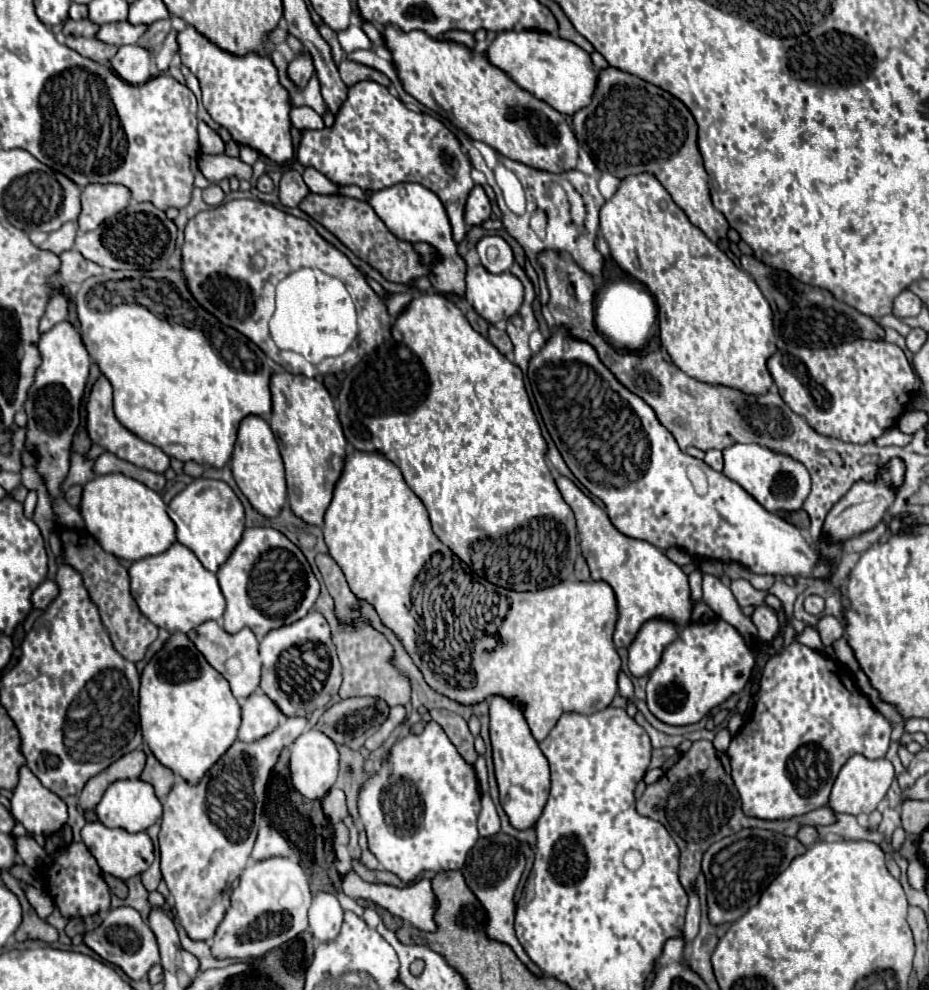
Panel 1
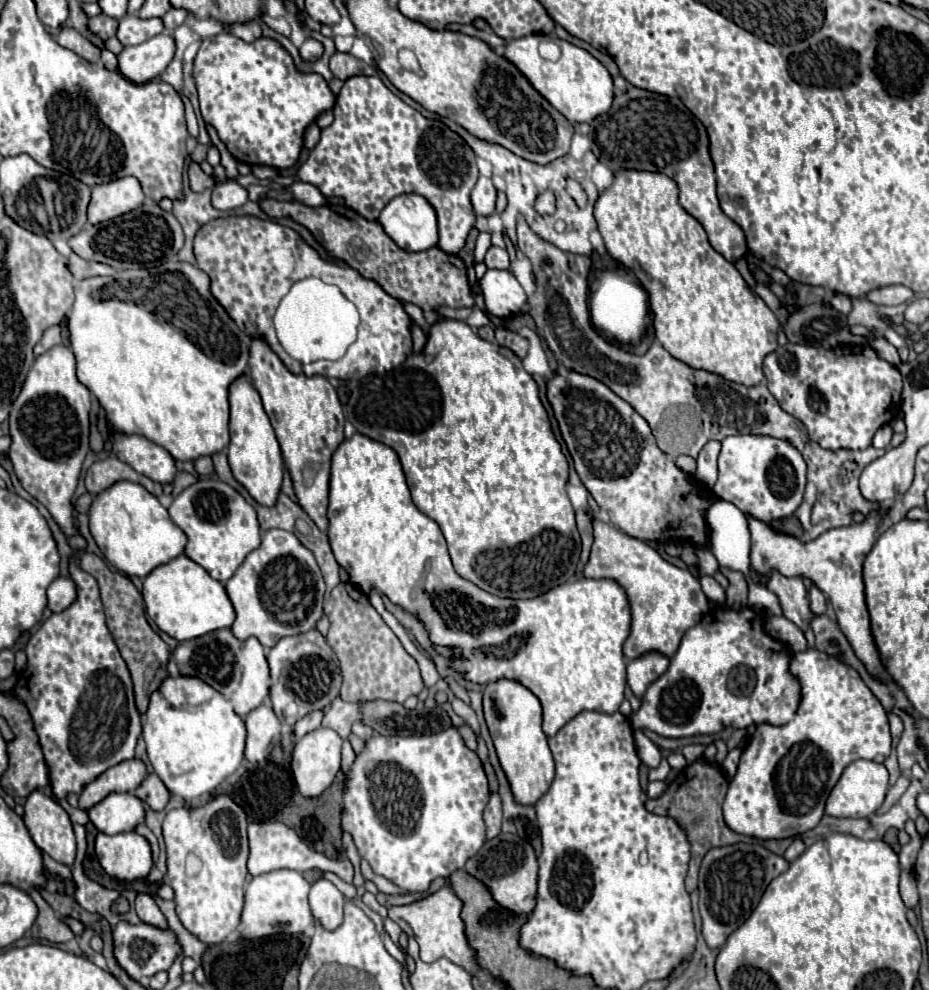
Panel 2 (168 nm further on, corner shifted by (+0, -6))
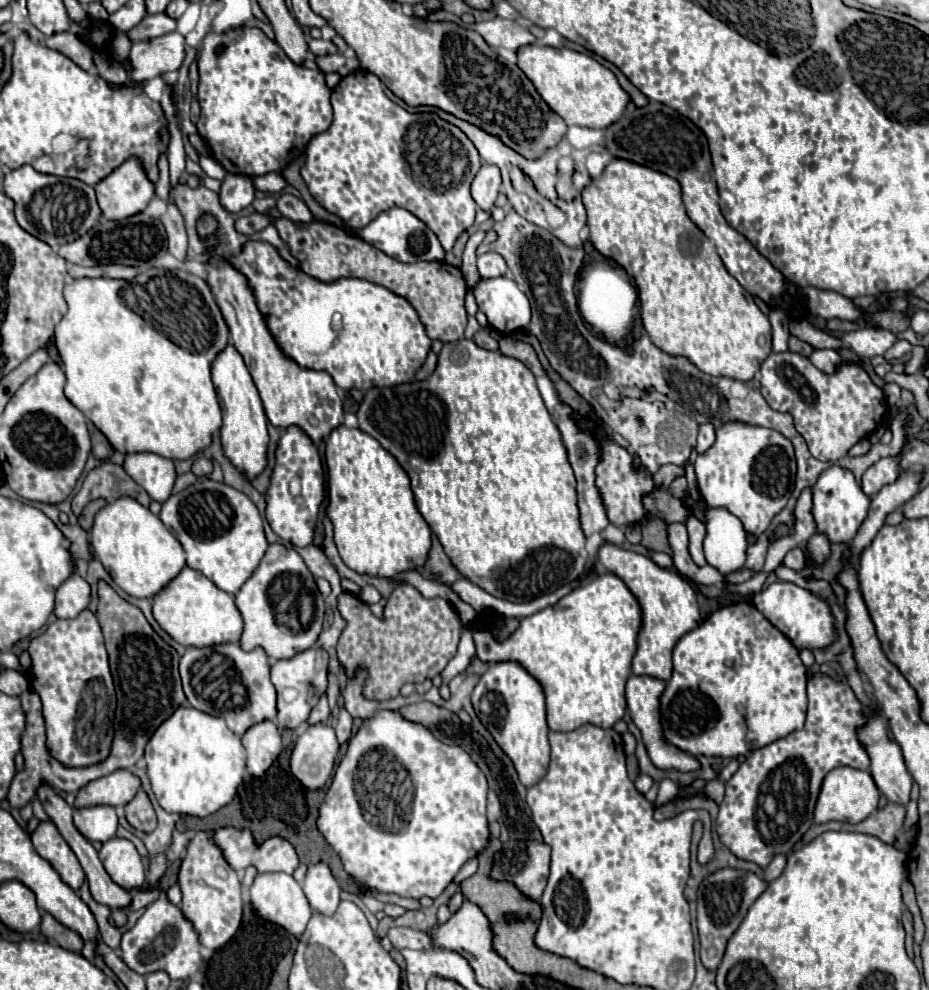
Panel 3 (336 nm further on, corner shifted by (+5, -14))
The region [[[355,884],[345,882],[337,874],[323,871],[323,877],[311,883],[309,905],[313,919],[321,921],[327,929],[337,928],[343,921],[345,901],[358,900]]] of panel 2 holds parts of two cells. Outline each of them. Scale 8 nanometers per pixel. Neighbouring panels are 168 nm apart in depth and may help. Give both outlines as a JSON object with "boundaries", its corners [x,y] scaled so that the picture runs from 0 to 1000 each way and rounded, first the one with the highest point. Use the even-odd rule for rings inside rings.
{"boundaries":[[[[348,880],[348,886],[355,889],[364,897],[364,899],[368,901],[372,909],[385,909],[382,893],[367,889],[363,883],[358,883],[355,880]]],[[[346,886],[335,892],[333,914],[337,928],[344,929],[352,938],[368,933],[371,910],[368,901],[352,887]]]]}

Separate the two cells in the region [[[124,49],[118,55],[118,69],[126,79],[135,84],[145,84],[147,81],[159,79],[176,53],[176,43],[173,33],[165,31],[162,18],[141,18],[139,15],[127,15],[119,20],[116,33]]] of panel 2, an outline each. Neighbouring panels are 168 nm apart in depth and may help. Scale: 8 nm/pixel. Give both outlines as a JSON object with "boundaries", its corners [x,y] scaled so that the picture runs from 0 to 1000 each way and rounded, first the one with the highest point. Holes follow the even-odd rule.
{"boundaries":[[[[137,15],[128,20],[128,27],[125,33],[129,43],[136,46],[145,46],[157,42],[160,38],[178,31],[178,24],[174,18],[152,18],[150,15]]],[[[174,31],[153,44],[136,46],[127,56],[127,70],[140,83],[156,85],[171,80],[188,54],[186,33]]]]}

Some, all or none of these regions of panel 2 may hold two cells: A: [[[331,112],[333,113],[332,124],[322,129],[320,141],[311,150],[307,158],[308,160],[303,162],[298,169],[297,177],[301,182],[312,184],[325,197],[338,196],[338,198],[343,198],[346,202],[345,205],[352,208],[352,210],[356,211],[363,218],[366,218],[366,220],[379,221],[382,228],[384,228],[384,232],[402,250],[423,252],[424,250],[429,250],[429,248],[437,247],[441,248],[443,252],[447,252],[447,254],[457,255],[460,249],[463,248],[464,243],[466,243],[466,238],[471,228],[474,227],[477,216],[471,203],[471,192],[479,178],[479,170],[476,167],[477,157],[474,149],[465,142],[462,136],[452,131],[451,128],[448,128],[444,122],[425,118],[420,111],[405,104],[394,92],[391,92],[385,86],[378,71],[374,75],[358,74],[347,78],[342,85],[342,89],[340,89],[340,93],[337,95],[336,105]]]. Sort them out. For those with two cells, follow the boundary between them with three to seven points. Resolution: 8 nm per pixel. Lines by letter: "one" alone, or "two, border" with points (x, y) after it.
A: two, border (378, 220), (381, 210), (396, 195), (418, 193), (435, 212), (437, 246)

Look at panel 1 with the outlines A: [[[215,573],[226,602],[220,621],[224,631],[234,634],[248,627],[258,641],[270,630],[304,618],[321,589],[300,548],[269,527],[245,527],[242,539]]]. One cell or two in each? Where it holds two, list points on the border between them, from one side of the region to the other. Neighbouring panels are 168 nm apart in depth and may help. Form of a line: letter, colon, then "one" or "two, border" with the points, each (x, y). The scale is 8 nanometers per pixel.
A: one

